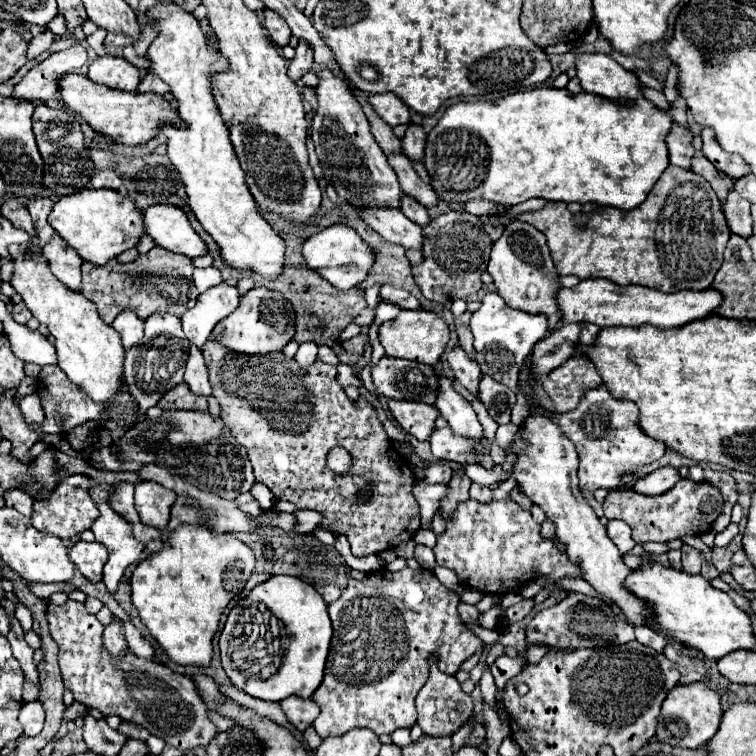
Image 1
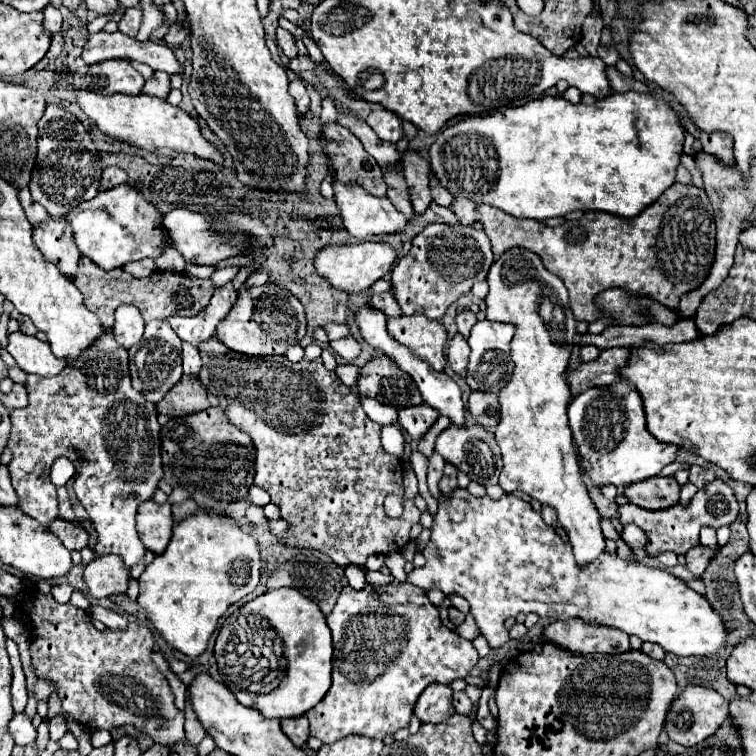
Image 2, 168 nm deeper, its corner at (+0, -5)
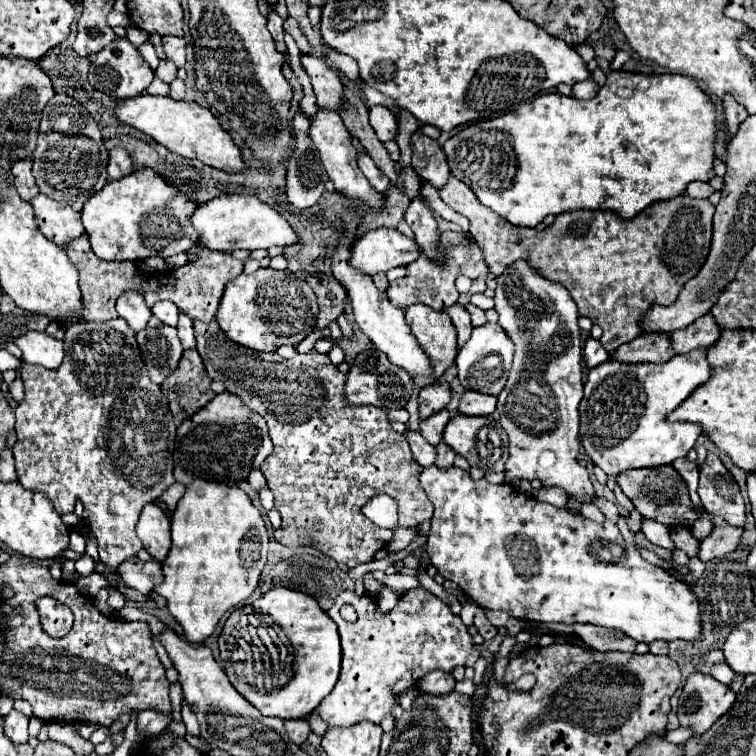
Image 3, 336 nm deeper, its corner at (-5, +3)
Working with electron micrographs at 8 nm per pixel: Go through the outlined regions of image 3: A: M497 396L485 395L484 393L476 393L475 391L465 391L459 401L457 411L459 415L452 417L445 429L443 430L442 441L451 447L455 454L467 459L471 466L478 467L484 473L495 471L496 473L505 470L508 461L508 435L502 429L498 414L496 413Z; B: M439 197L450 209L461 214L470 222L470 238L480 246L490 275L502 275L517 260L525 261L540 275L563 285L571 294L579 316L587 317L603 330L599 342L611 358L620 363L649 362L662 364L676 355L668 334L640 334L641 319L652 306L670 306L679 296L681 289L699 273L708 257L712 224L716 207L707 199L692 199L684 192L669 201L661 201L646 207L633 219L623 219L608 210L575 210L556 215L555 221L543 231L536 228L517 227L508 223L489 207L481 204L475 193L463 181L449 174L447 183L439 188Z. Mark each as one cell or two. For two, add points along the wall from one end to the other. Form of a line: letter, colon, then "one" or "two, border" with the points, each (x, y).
A: two, border (495, 413), (487, 415), (459, 414)
B: two, border (639, 334), (621, 344), (612, 354)

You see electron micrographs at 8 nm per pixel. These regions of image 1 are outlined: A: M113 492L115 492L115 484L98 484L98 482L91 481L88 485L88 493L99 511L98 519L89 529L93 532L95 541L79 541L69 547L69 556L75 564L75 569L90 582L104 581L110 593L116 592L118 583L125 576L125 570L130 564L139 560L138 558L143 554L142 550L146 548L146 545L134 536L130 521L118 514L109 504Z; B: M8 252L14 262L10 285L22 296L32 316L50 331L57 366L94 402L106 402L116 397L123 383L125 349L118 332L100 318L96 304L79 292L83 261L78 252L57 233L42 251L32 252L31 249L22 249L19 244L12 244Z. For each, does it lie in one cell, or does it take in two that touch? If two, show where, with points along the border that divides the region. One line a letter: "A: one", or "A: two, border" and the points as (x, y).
A: two, border (95, 541), (100, 543), (108, 554), (102, 569), (102, 579)
B: two, border (41, 251), (47, 260), (49, 269), (63, 283), (78, 291)

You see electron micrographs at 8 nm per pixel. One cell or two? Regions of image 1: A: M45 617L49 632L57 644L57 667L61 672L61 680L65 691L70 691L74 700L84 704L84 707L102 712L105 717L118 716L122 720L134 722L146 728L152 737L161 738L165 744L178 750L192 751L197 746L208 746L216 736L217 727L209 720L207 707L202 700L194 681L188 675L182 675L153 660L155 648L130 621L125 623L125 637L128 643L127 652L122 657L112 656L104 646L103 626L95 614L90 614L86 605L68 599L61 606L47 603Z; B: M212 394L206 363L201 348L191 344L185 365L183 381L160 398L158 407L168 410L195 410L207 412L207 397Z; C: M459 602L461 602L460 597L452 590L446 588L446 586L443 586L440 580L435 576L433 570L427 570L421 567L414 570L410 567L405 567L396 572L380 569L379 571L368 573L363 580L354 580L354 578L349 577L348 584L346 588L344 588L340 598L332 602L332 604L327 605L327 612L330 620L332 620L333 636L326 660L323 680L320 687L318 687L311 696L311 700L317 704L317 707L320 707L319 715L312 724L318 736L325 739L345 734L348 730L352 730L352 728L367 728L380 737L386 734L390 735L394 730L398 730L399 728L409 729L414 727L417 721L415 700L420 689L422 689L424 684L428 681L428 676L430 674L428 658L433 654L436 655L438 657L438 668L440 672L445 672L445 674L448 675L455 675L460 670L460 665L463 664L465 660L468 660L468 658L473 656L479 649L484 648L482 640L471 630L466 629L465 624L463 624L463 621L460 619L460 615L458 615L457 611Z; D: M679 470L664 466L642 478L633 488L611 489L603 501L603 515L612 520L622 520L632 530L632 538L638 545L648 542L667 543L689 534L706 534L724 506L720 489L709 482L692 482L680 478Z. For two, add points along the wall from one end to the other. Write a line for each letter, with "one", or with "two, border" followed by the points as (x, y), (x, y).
A: two, border (128, 649), (138, 656), (152, 659)
B: two, border (183, 381), (193, 393), (206, 397)
C: one
D: two, border (681, 478), (669, 490), (658, 495), (641, 494), (631, 488)

